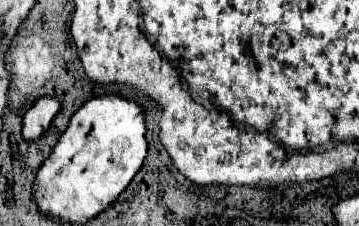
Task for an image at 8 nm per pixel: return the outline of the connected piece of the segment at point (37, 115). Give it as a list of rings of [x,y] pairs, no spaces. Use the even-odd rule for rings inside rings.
[[[53,96],[39,98],[23,116],[23,138],[37,140],[37,136],[41,136],[41,132],[45,132],[45,128],[49,128],[51,120],[59,112],[59,108],[61,108],[61,102],[57,98],[53,98]]]

